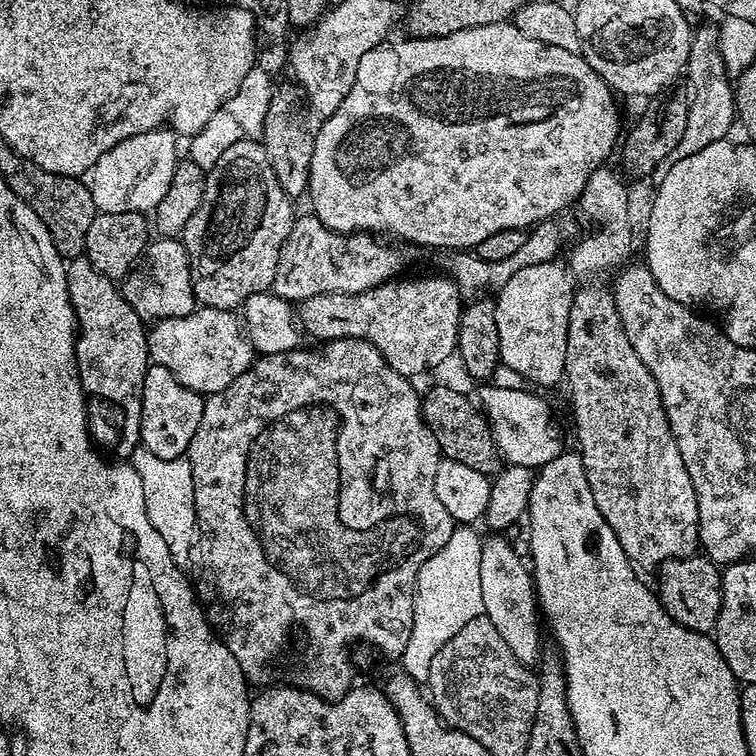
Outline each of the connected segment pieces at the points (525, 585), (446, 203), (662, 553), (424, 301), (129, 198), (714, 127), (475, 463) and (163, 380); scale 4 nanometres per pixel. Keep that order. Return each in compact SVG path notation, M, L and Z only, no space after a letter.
M492 534L489 540L487 537L480 545L482 566L478 566L478 571L482 577L482 606L484 607L482 615L490 618L490 622L494 622L494 627L498 630L498 634L502 634L506 646L510 646L514 658L518 658L518 662L532 666L538 661L542 645L542 637L540 638L542 624L538 619L534 581L525 557L523 555L520 557L512 549L511 542L504 536L507 535Z
M505 22L503 24L491 24L490 26L474 26L470 30L458 30L454 34L446 34L445 36L432 36L429 40L419 38L403 38L397 44L393 42L385 42L379 48L374 50L366 50L366 54L362 54L362 62L358 62L358 74L354 78L354 86L350 90L350 94L346 94L346 98L342 102L342 106L338 106L338 110L334 110L334 114L330 114L323 121L324 124L320 129L315 129L314 139L312 141L312 161L310 162L310 174L308 175L307 195L312 196L311 211L315 213L321 222L329 228L330 231L341 233L369 233L382 234L380 232L389 232L392 236L397 236L400 240L409 240L412 244L421 244L424 248L450 248L449 250L475 250L478 242L482 242L486 238L490 238L490 234L498 234L498 230L528 230L533 226L542 223L544 220L553 219L563 210L567 204L575 205L579 201L582 190L586 186L588 176L594 174L596 168L601 167L605 163L604 160L612 152L612 147L617 147L620 132L620 116L616 113L616 100L611 88L608 87L606 81L592 69L588 63L584 61L583 56L579 52L571 52L570 50L561 50L559 46L550 46L546 42L534 42L534 38L526 38L526 34L522 34L522 30L516 28L515 23Z
M604 284L579 285L573 294L573 305L570 306L569 332L566 334L566 362L564 375L568 384L568 396L572 399L572 420L576 423L576 440L580 443L578 454L582 458L582 466L586 470L586 482L590 482L590 494L594 494L594 502L598 502L598 510L602 510L602 518L614 530L614 538L622 542L622 550L627 554L637 569L659 569L668 560L681 560L687 556L697 555L700 548L700 523L698 522L698 498L694 490L694 482L690 482L690 474L686 474L686 462L682 462L682 454L678 454L678 442L670 430L670 422L666 418L666 410L662 402L662 394L658 390L658 382L654 382L654 374L638 358L634 346L630 346L630 338L622 326L620 311L616 305L616 293Z
M395 278L362 293L326 293L298 304L298 323L319 342L358 338L370 342L400 376L417 378L447 362L457 351L462 296L451 279Z
M154 128L132 135L102 154L88 178L91 197L97 213L147 213L154 210L169 189L178 163L178 138L171 129Z
M715 23L695 27L682 86L686 90L687 98L685 133L674 149L670 150L670 153L666 154L651 171L648 182L654 188L662 184L675 163L682 162L706 146L725 139L731 133L729 130L732 124L735 125L737 115L735 87L722 60L720 31Z
M440 384L437 388L430 389L428 393L426 391L423 393L420 409L430 434L434 434L438 442L443 459L462 462L484 476L492 478L501 471L502 457L492 439L487 417L472 400L471 402L458 389Z
M149 363L142 382L142 414L140 415L140 444L158 454L158 458L178 458L187 453L190 442L202 422L205 397L190 390L166 370L166 366Z

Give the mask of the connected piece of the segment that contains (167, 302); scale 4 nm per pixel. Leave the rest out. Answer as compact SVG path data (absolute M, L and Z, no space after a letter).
M175 237L153 239L142 253L138 267L123 279L120 289L131 308L146 322L165 320L166 317L184 317L195 311L189 256L183 241Z

